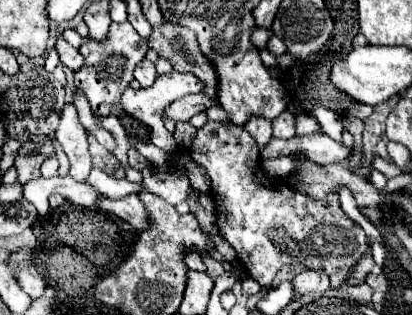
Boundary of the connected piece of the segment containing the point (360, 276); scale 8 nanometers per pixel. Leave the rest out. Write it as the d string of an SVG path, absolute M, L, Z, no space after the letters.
M368 249L368 251L362 255L362 259L354 265L354 277L350 277L346 283L350 283L350 285L364 283L364 281L366 281L366 277L370 275L372 267L374 267L374 259L372 259L372 251Z

